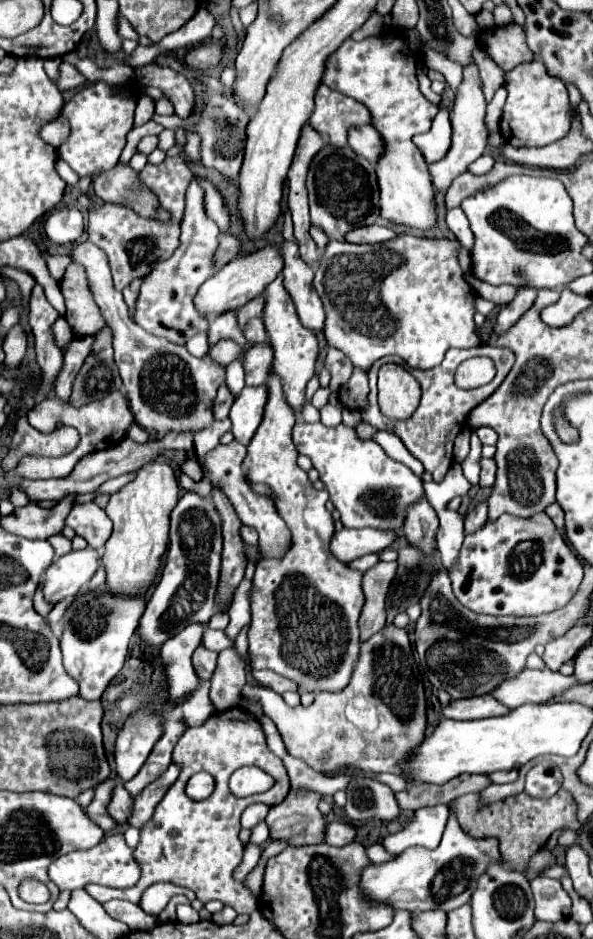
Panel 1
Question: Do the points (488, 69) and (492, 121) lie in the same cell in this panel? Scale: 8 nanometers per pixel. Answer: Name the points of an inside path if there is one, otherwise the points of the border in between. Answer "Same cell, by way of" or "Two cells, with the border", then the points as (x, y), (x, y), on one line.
Two cells, with the border (487, 102), (490, 102), (493, 99), (495, 92), (504, 84)

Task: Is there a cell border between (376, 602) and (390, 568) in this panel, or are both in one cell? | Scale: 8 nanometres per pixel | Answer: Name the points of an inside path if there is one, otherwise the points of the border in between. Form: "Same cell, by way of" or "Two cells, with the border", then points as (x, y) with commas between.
Same cell, by way of (383, 585)

